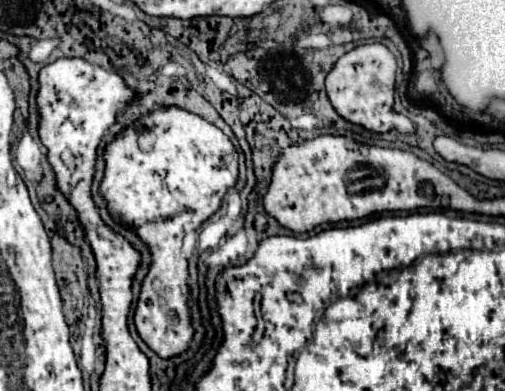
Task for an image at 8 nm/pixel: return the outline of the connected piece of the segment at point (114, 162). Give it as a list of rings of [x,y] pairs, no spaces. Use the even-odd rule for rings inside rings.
[[[158,108],[150,112],[146,118],[138,120],[132,128],[126,128],[116,136],[114,142],[106,146],[104,152],[106,172],[100,184],[100,190],[108,202],[108,212],[118,222],[126,222],[130,228],[138,232],[138,236],[150,246],[154,262],[150,266],[148,276],[144,278],[138,308],[134,314],[136,330],[142,340],[160,356],[174,358],[184,354],[194,338],[194,328],[190,324],[190,290],[188,290],[188,260],[182,256],[182,240],[186,232],[194,232],[206,222],[214,212],[218,212],[222,198],[230,188],[238,184],[238,150],[230,142],[230,138],[206,122],[204,118],[186,112],[182,108]],[[140,130],[148,130],[154,134],[154,144],[150,152],[144,152],[138,144]]]

